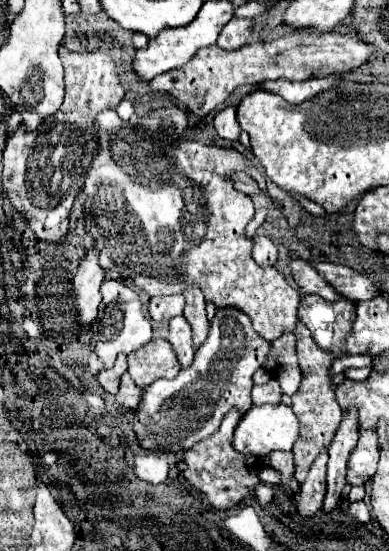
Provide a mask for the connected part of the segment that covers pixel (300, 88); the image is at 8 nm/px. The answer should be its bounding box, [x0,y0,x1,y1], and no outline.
[256,74,342,104]

